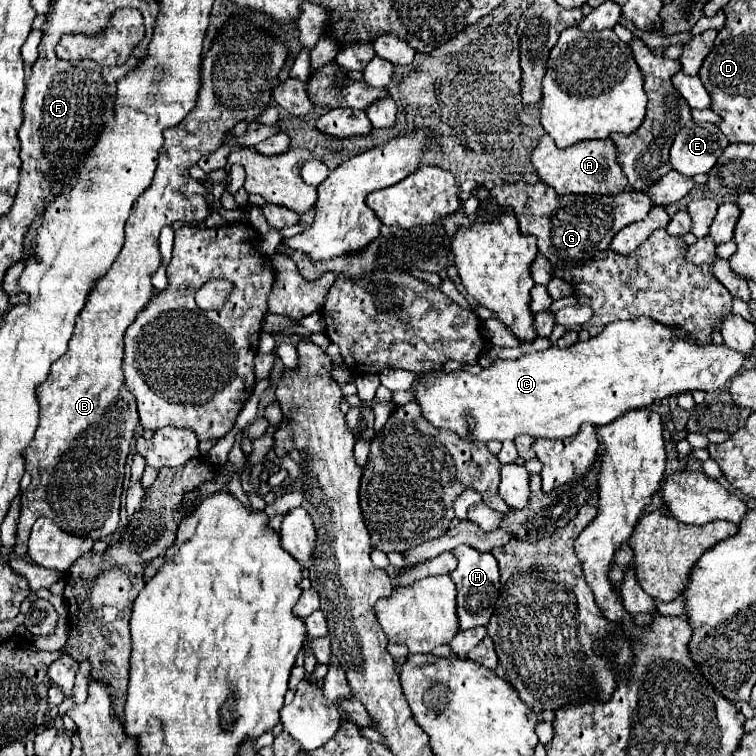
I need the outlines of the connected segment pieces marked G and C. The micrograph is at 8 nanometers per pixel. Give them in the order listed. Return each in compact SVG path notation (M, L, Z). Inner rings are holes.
M518 181L516 185L496 185L492 189L492 201L496 201L498 209L510 209L516 219L518 219L518 227L522 235L532 235L538 239L538 251L554 265L554 267L566 267L572 269L576 265L584 265L590 259L596 257L596 253L606 251L612 237L626 225L634 223L634 221L642 221L646 217L646 213L654 207L652 199L644 193L638 193L630 187L626 187L624 191L604 197L604 195L558 195L552 187L544 185L544 183L534 183L528 185L524 181Z
M636 317L632 321L614 321L610 325L606 325L606 329L596 335L596 337L590 337L588 341L578 341L576 345L572 347L566 347L566 349L560 349L560 347L550 347L546 351L540 351L540 353L528 353L528 355L522 355L520 359L514 359L514 361L504 361L504 359L498 359L494 361L490 367L482 369L478 375L472 375L464 369L460 371L428 371L428 373L422 373L418 377L418 381L414 383L412 387L412 393L414 393L414 399L416 403L420 405L422 409L422 415L426 417L428 423L432 423L434 427L440 427L440 429L448 429L448 431L454 431L460 439L472 439L472 441L482 441L482 443L488 443L492 439L496 441L506 441L506 439L516 439L518 435L532 435L532 437L544 437L544 439L562 439L562 437L572 437L572 433L578 433L578 427L584 425L584 423L590 423L590 425L608 425L612 423L616 417L624 415L626 411L632 411L632 409L642 409L642 407L648 407L652 405L654 401L658 399L666 399L666 397L672 397L676 393L686 393L686 391L718 391L722 389L730 379L736 377L738 369L742 369L746 357L742 353L736 353L732 349L728 349L726 345L708 345L708 347L698 347L694 341L688 341L688 337L684 337L684 333L680 333L680 329L664 329L664 325L656 325L656 321L648 321L648 317ZM466 417L472 417L474 419L474 427L470 429L468 427L468 419Z

